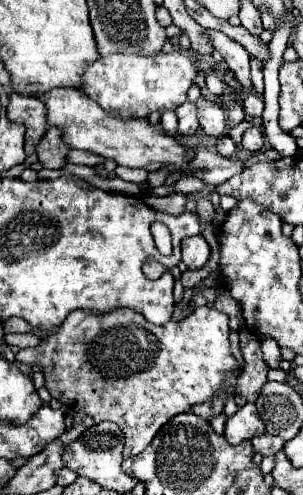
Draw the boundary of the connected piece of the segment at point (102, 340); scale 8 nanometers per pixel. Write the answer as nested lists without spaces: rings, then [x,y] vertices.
[[[198,306],[186,320],[166,322],[162,326],[150,324],[142,314],[126,308],[96,314],[92,310],[72,312],[60,330],[44,338],[34,348],[21,349],[16,360],[44,368],[46,388],[52,398],[66,404],[70,410],[86,412],[96,422],[110,420],[124,432],[124,458],[140,454],[156,436],[156,432],[176,414],[188,412],[194,404],[214,398],[222,382],[228,382],[226,390],[226,416],[232,416],[238,406],[234,404],[234,384],[238,378],[238,362],[230,352],[228,342],[228,316],[210,306]]]

